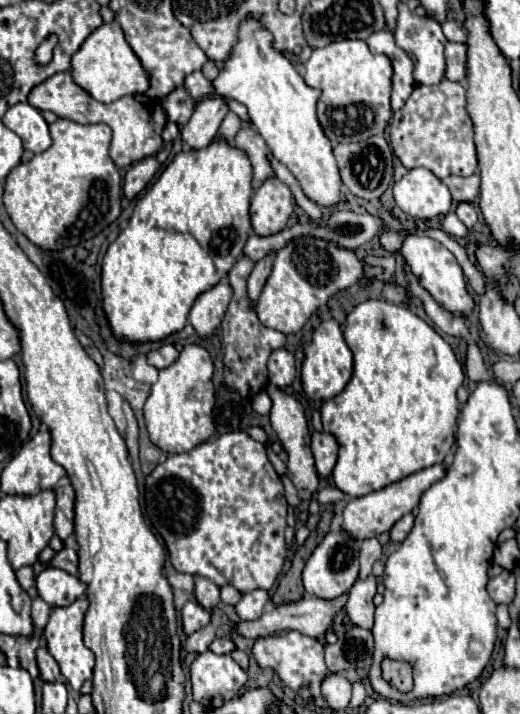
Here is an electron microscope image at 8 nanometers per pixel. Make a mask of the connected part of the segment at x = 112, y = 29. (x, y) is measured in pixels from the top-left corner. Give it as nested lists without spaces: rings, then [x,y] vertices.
[[[117,20],[101,24],[85,38],[79,50],[71,56],[71,76],[77,86],[81,86],[91,98],[103,104],[115,102],[127,94],[145,92],[149,84],[147,72],[143,72],[143,66],[139,64],[139,58],[127,44]]]

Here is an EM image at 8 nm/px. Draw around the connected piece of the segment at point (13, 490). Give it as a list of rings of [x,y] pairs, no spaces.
[[[47,430],[37,432],[23,444],[19,454],[1,472],[1,492],[9,496],[33,496],[39,490],[51,490],[65,476],[65,470],[51,458],[51,436]]]

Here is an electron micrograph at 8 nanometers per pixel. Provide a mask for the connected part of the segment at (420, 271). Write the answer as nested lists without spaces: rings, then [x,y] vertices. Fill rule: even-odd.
[[[407,234],[403,238],[401,250],[399,250],[407,262],[407,266],[411,268],[411,272],[417,276],[419,284],[449,312],[457,314],[457,316],[467,316],[473,310],[473,300],[467,294],[467,282],[463,276],[461,266],[457,264],[455,256],[441,246],[437,240],[429,238],[429,236],[415,236],[415,234]]]

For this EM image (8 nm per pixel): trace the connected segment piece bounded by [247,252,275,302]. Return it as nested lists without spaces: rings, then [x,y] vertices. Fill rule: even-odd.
[[[269,252],[265,258],[261,258],[251,276],[249,276],[249,282],[247,282],[247,290],[249,290],[249,298],[255,302],[259,298],[259,292],[263,290],[263,284],[267,282],[267,276],[271,274],[271,264],[273,264],[273,258],[275,258],[275,252]]]

